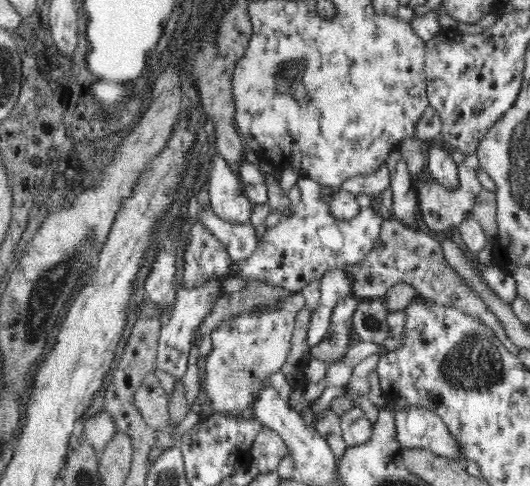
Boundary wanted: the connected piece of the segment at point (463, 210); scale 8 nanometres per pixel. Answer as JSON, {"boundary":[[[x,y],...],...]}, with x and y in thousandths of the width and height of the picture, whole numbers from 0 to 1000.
{"boundary":[[[879,319],[875,331],[862,340],[864,383],[842,389],[828,372],[817,379],[789,372],[783,377],[787,387],[789,434],[796,440],[796,455],[802,467],[819,479],[840,479],[849,486],[862,471],[862,463],[887,438],[896,422],[902,397],[911,389],[902,370],[904,331],[898,319]]]}

